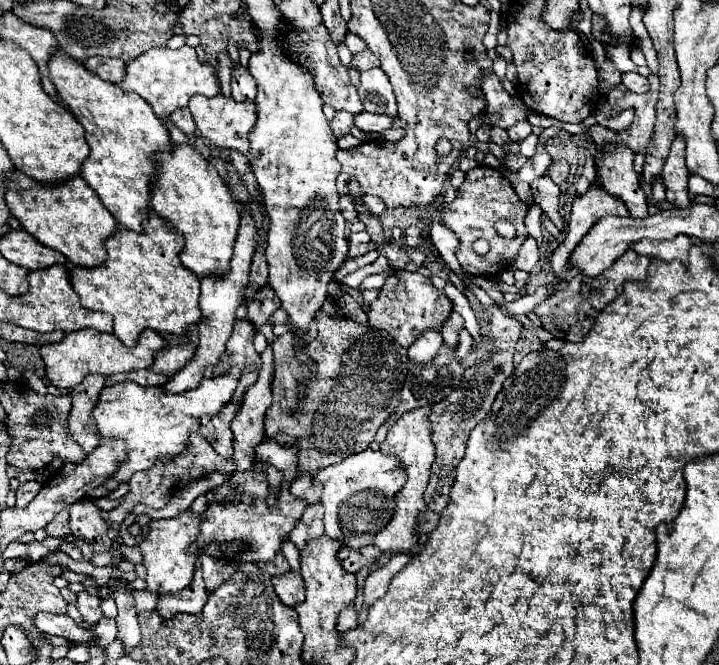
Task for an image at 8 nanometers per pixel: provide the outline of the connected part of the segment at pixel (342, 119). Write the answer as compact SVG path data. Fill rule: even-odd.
M339 111L335 115L335 119L331 121L331 131L335 137L343 137L343 135L351 133L351 127L353 127L353 115L347 111Z

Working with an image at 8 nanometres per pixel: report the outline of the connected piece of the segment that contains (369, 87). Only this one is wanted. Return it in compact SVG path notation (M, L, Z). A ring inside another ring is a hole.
M373 67L365 73L361 73L359 77L361 77L359 97L361 97L363 109L369 113L389 115L391 119L395 119L397 117L397 99L395 99L395 93L391 89L387 75L379 67Z

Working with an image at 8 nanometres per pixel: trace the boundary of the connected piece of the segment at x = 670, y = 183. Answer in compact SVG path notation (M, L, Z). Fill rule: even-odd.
M675 137L663 167L663 183L667 191L667 201L673 203L677 209L685 209L691 205L687 179L689 171L685 165L685 141L681 141L681 137Z

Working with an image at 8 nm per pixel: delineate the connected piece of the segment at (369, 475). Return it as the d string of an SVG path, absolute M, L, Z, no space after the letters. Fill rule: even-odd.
M361 451L347 457L343 463L325 467L317 477L323 485L321 503L325 507L325 535L337 541L357 537L371 529L381 529L393 515L393 495L405 483L401 463L395 457L385 457L381 451Z

